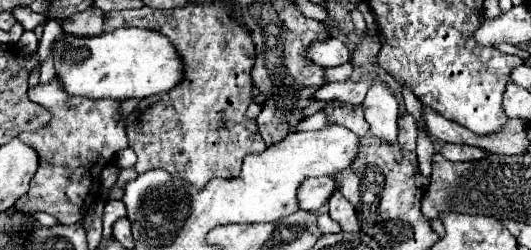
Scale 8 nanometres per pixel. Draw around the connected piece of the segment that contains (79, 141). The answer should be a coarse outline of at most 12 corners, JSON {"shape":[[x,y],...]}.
{"shape":[[30,87],[52,113],[16,209],[82,221],[94,175],[128,147],[122,101]]}

